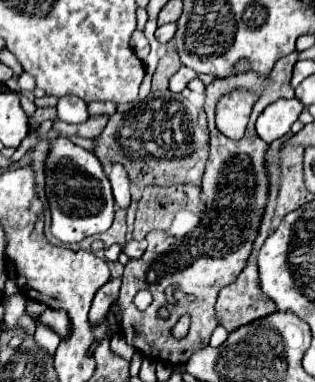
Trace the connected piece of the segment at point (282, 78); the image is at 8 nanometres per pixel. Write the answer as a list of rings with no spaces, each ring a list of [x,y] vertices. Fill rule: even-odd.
[[[297,52],[283,56],[273,70],[267,76],[257,76],[255,72],[231,76],[227,80],[217,80],[207,86],[207,100],[205,100],[205,114],[209,122],[209,132],[211,132],[211,154],[207,160],[207,168],[203,174],[203,192],[201,192],[201,202],[205,208],[205,218],[199,226],[197,232],[191,236],[179,240],[175,236],[169,236],[165,232],[149,232],[147,234],[147,250],[139,260],[129,260],[123,272],[123,284],[119,290],[119,298],[113,302],[119,306],[121,312],[121,322],[119,328],[123,336],[127,338],[129,344],[137,344],[141,348],[157,348],[157,354],[163,354],[161,358],[173,366],[185,364],[195,350],[201,350],[203,346],[209,344],[209,336],[213,328],[217,326],[215,318],[215,300],[217,294],[223,286],[231,284],[239,272],[243,270],[247,256],[251,254],[251,244],[257,236],[257,226],[261,222],[263,210],[265,210],[265,198],[267,198],[267,176],[265,176],[265,166],[263,166],[263,154],[267,150],[267,144],[257,136],[255,132],[255,120],[263,112],[265,106],[279,98],[293,98],[293,88],[291,88],[291,70],[293,64],[297,62]],[[231,90],[249,90],[259,94],[251,120],[247,124],[245,136],[241,140],[227,140],[215,125],[215,107],[217,102],[225,96],[231,94]],[[167,286],[175,286],[175,298],[179,306],[179,316],[189,314],[191,316],[191,328],[189,334],[181,340],[173,338],[169,334],[173,320],[177,318],[161,318],[159,308],[169,306],[163,290]],[[139,290],[149,290],[153,294],[153,304],[147,310],[137,310],[133,304],[133,296]],[[185,294],[193,294],[195,300],[187,302]],[[161,328],[161,330],[157,330]],[[167,344],[167,346],[165,346]]]

